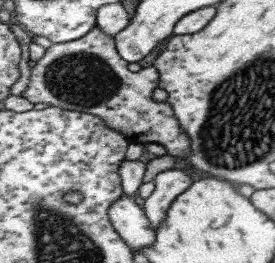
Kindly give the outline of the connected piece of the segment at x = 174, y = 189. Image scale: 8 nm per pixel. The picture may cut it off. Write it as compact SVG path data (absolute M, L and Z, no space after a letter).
M167 167L153 181L155 188L150 196L144 200L144 211L151 220L153 228L157 230L167 220L173 202L181 194L187 192L195 180L193 180L193 176L185 174L183 170Z

